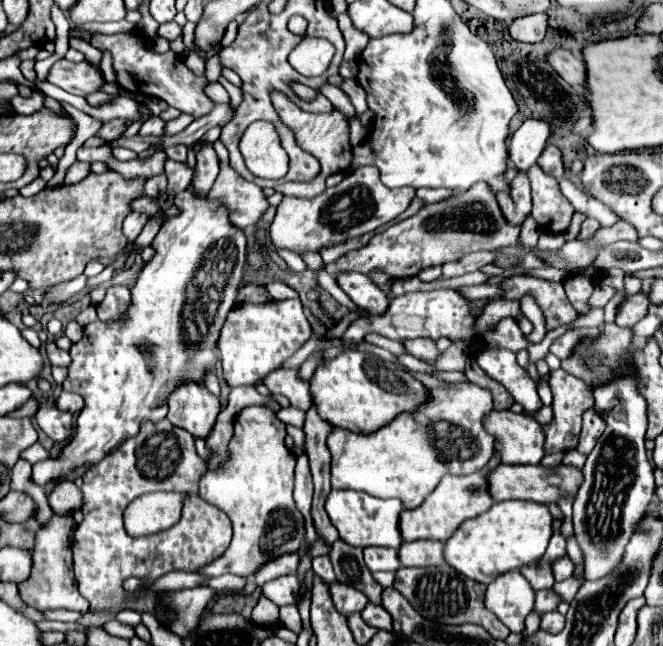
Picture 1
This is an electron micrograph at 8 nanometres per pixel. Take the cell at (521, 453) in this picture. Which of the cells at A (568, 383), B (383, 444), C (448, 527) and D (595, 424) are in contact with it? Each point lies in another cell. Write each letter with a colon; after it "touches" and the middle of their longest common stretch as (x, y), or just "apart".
A: touches (544, 440)
B: touches (488, 430)
C: touches (499, 456)
D: apart

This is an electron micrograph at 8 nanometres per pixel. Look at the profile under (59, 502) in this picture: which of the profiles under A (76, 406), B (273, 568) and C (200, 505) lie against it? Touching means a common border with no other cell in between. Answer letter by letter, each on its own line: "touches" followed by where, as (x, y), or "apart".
A: apart
B: apart
C: touches (82, 498)

